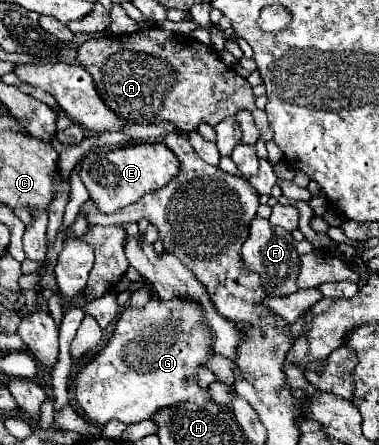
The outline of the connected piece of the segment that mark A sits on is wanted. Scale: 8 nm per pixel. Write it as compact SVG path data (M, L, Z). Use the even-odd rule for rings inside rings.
M146 28L146 30L138 30L138 32L134 32L134 34L126 34L126 36L106 36L106 38L100 38L100 40L88 40L88 42L84 42L80 48L78 48L78 60L80 60L80 64L82 64L82 68L86 68L90 74L92 74L92 78L94 78L94 82L96 82L96 88L98 88L98 94L102 96L102 100L106 102L106 106L110 106L122 120L126 120L128 124L158 124L158 122L174 122L180 130L184 130L184 132L194 132L194 130L198 130L198 126L200 126L200 122L206 122L206 124L210 124L210 126L216 126L218 122L222 122L224 118L228 118L228 116L236 116L240 110L248 110L248 112L252 112L254 114L254 120L256 120L256 126L258 126L258 130L260 130L260 140L264 140L264 142L270 142L272 138L274 138L274 134L272 134L272 130L270 130L270 126L268 126L268 120L266 120L266 112L264 110L258 110L256 108L256 104L254 104L254 94L252 94L252 86L248 84L248 80L246 78L242 78L242 76L238 76L230 66L226 66L220 58L218 58L218 52L214 50L214 48L210 48L210 46L206 46L206 44L202 44L202 42L194 42L194 38L192 36L186 36L186 34L176 34L176 32L166 32L166 30L162 30L162 28Z

